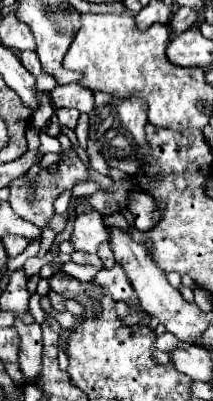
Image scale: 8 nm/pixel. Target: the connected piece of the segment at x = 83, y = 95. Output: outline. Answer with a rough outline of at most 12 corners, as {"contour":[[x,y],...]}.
{"contour":[[77,83],[55,87],[57,109],[93,109],[93,91]]}

